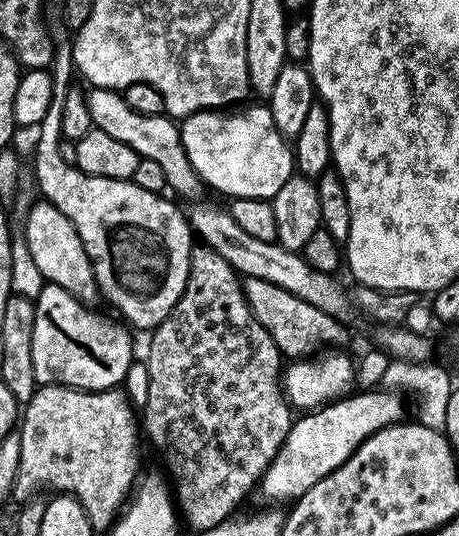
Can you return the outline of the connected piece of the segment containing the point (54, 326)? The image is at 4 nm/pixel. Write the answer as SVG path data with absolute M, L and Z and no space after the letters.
M46 283L44 290L37 295L35 330L31 334L31 359L38 385L62 384L65 388L77 388L81 392L106 392L108 388L124 385L127 370L135 363L130 329L124 323L112 324L111 321L96 316L93 310L63 290L63 286Z

